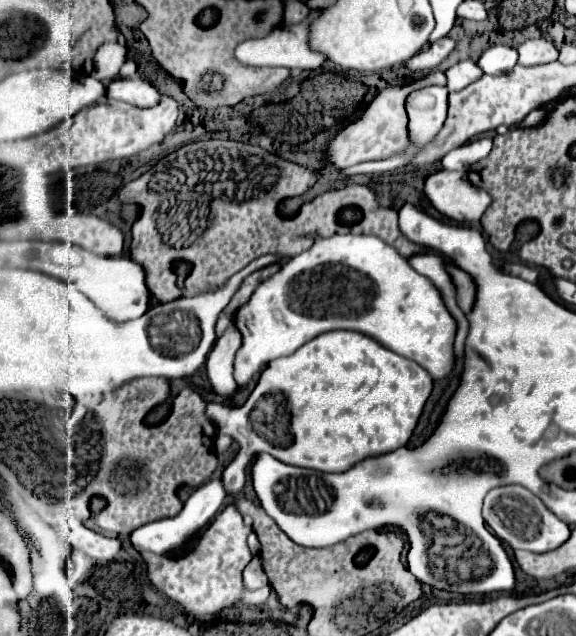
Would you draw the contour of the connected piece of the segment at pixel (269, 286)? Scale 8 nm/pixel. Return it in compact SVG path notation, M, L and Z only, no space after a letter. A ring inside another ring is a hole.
M334 235L328 239L318 239L308 251L288 259L274 275L260 281L248 303L236 311L234 323L242 335L242 345L236 351L234 361L234 379L240 387L260 373L272 359L292 355L316 335L336 329L350 329L376 339L394 353L422 365L432 379L446 377L454 367L452 345L456 321L446 311L438 289L430 279L416 273L394 247L374 235Z

